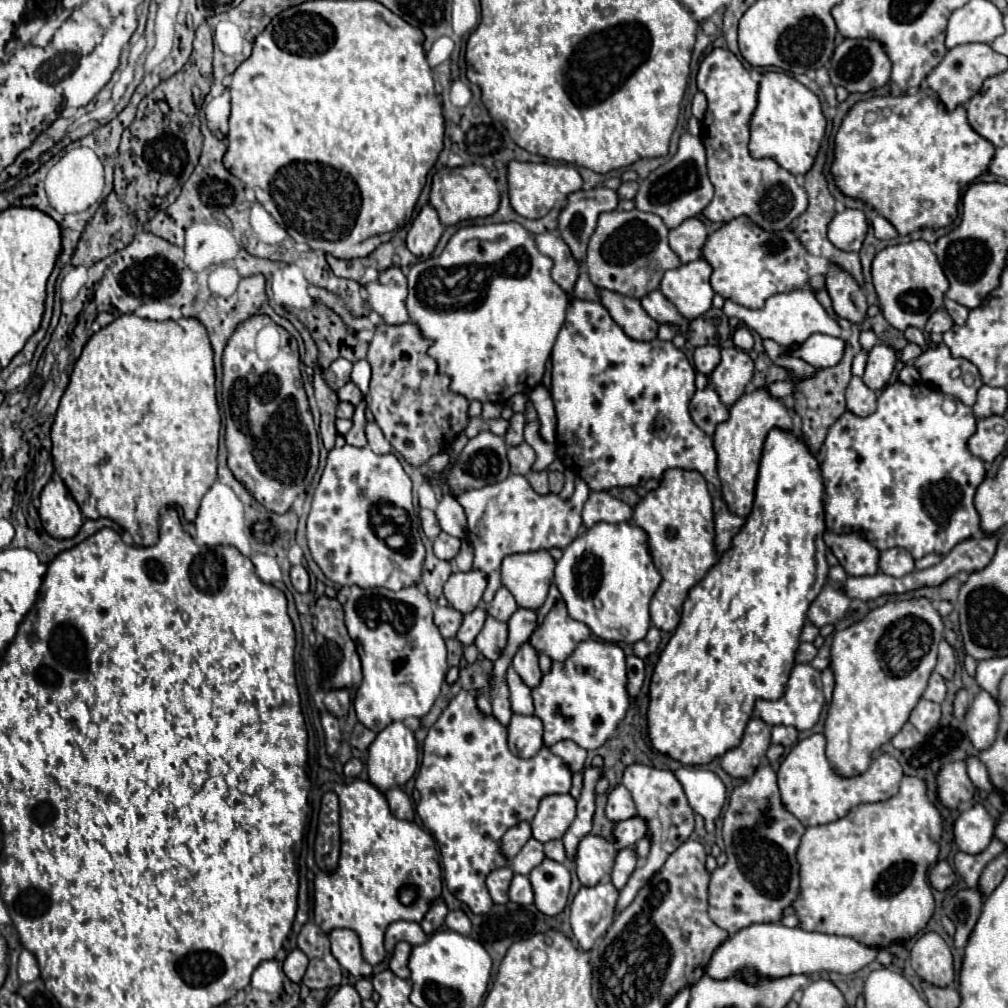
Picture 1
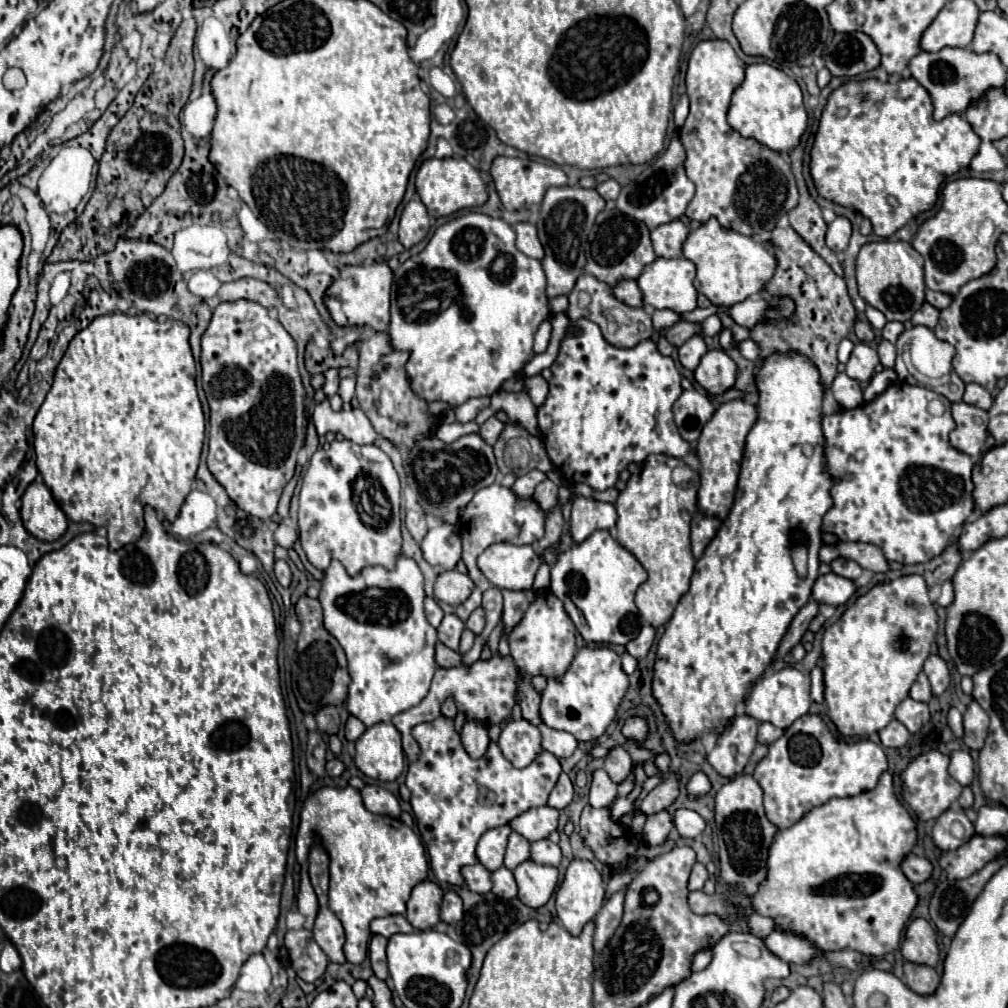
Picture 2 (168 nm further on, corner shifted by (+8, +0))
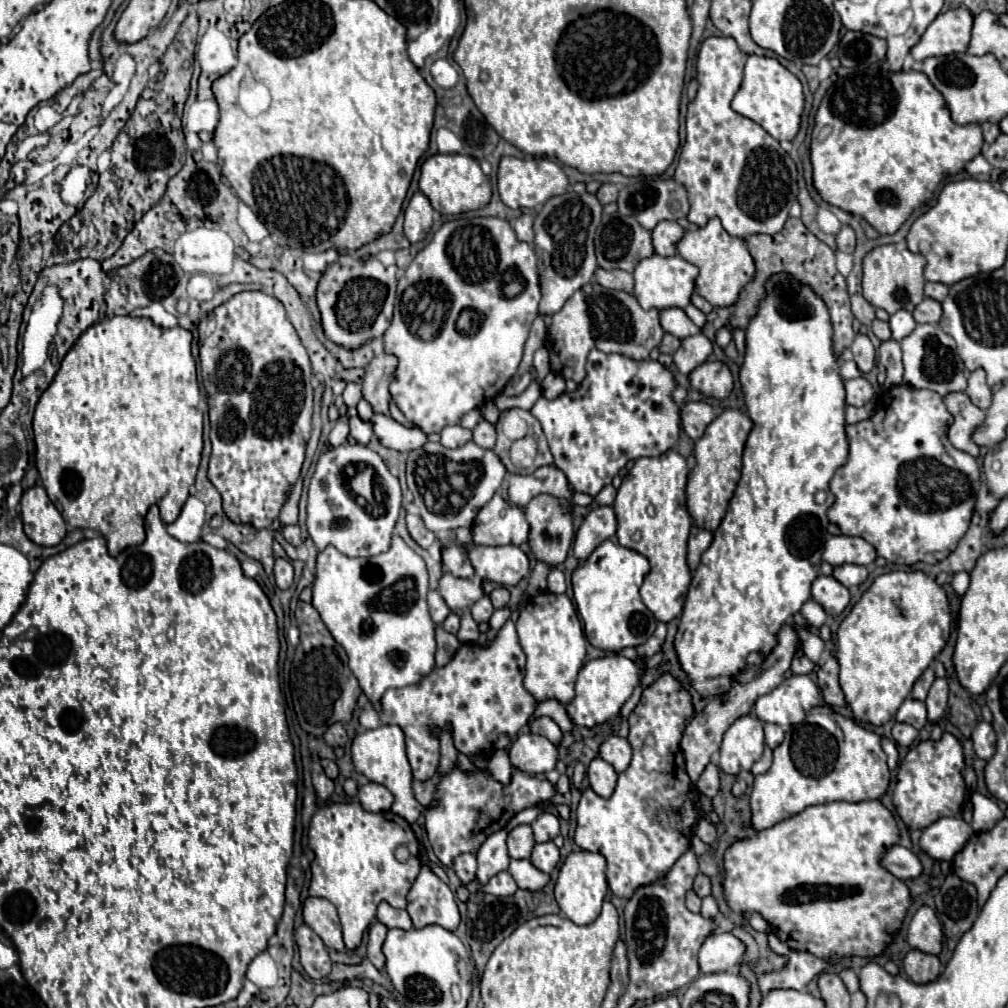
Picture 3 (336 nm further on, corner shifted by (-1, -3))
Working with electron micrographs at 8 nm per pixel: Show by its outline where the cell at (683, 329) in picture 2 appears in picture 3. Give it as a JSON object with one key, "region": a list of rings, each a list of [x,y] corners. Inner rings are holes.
{"region":[[[665,334],[663,340],[661,340],[661,344],[659,344],[659,350],[665,352],[665,354],[673,354],[679,346],[681,346],[681,340],[679,340],[677,336],[673,336],[673,334]]]}

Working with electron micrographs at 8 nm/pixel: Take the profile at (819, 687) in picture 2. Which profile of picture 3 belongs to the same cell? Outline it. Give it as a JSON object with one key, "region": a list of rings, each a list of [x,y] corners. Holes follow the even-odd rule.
{"region":[[[835,658],[827,660],[825,666],[819,668],[819,672],[817,672],[817,685],[829,706],[843,706],[845,704],[843,692],[837,682],[837,672],[839,672],[839,666],[837,666]]]}

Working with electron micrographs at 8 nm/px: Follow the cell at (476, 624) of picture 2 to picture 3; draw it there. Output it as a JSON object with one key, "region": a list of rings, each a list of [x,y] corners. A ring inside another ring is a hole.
{"region":[[[483,596],[479,602],[475,602],[475,604],[473,604],[471,614],[473,614],[475,622],[479,624],[479,622],[489,622],[489,618],[491,618],[493,610],[495,610],[495,608],[493,608],[493,604],[491,604],[489,596]]]}

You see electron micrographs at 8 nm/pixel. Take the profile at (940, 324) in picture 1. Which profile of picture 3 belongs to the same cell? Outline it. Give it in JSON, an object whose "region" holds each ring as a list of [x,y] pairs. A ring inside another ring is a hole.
{"region":[[[925,298],[923,304],[919,304],[919,308],[915,308],[913,312],[913,318],[917,324],[925,324],[925,322],[931,322],[931,324],[937,324],[943,316],[943,308],[937,300],[931,300],[931,298]]]}

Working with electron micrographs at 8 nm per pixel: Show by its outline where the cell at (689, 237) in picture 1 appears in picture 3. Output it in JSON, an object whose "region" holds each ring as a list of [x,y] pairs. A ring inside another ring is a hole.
{"region":[[[659,222],[653,230],[653,248],[659,256],[675,256],[685,230],[677,222]]]}

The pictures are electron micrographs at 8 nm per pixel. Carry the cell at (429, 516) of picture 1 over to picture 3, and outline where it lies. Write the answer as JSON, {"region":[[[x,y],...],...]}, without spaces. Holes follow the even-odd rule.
{"region":[[[407,514],[407,530],[421,548],[429,548],[435,542],[435,534],[425,528],[419,514]]]}

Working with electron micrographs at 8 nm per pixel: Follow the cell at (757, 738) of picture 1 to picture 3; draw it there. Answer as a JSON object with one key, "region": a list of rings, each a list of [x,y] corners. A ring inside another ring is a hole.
{"region":[[[741,716],[723,736],[719,750],[719,766],[725,774],[737,776],[761,758],[765,748],[763,722],[753,716]]]}

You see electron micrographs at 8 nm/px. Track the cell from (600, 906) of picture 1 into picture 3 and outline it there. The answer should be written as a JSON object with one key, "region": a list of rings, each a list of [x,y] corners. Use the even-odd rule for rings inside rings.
{"region":[[[571,852],[561,870],[559,870],[559,878],[555,884],[555,900],[561,908],[561,912],[575,924],[585,926],[591,924],[599,912],[601,912],[601,904],[605,902],[609,892],[607,880],[605,880],[605,858],[595,854],[595,852]]]}

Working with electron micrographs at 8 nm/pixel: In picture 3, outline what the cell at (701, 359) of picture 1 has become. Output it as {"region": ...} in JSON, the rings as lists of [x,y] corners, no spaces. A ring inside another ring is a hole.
{"region":[[[695,334],[683,338],[679,350],[673,354],[673,360],[683,374],[691,374],[711,356],[711,352],[713,352],[711,340],[705,334]]]}

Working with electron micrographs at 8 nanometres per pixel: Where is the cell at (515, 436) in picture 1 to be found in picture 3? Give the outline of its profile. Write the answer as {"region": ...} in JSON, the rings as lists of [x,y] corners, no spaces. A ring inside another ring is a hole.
{"region":[[[483,420],[473,428],[473,442],[479,444],[481,448],[493,448],[495,440],[497,440],[497,432],[491,422]]]}

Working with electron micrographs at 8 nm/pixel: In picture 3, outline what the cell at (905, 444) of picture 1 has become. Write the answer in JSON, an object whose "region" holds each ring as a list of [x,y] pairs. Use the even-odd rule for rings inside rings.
{"region":[[[909,384],[889,388],[889,392],[881,396],[877,412],[871,418],[847,426],[849,460],[831,480],[835,504],[827,512],[829,522],[839,526],[845,536],[867,540],[881,558],[893,564],[913,566],[917,562],[937,564],[945,560],[967,532],[981,488],[977,460],[953,448],[947,438],[951,424],[951,414],[937,392],[917,390]]]}

